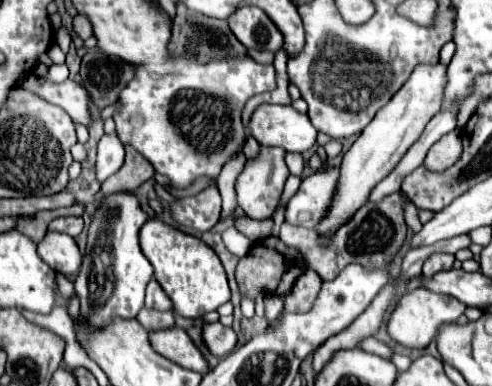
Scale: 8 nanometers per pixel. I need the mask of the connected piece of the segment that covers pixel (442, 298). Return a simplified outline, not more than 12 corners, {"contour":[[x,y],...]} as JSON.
{"contour":[[429,289],[405,293],[387,321],[405,347],[425,349],[465,305]]}

